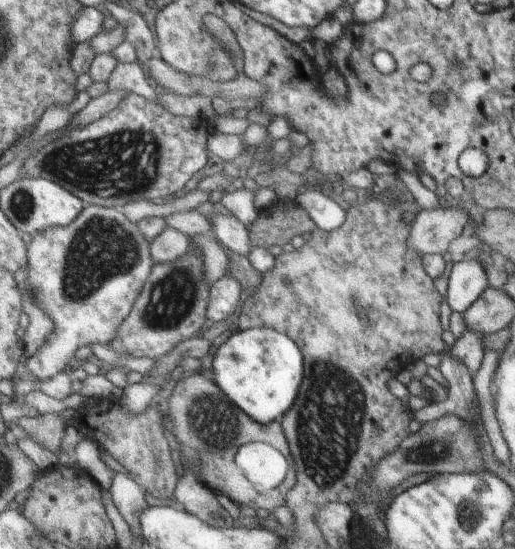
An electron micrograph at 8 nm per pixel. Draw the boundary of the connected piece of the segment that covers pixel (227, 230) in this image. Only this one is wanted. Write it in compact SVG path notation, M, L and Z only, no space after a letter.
M209 216L212 221L211 236L225 249L232 250L240 256L248 256L254 247L250 246L246 228L232 216Z

